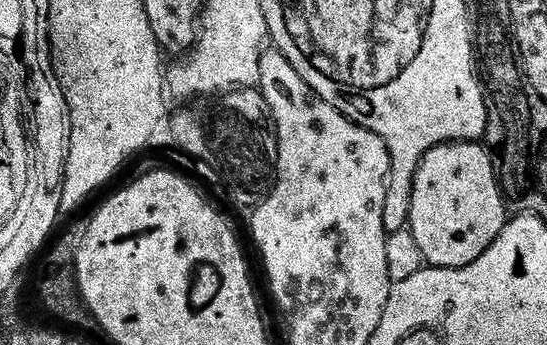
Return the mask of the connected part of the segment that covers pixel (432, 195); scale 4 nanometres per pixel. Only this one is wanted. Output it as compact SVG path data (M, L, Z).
M479 141L466 143L442 143L425 155L411 183L411 204L407 222L421 249L424 264L432 267L468 267L501 233L509 218L509 207L503 197L503 189L495 173L491 152Z

